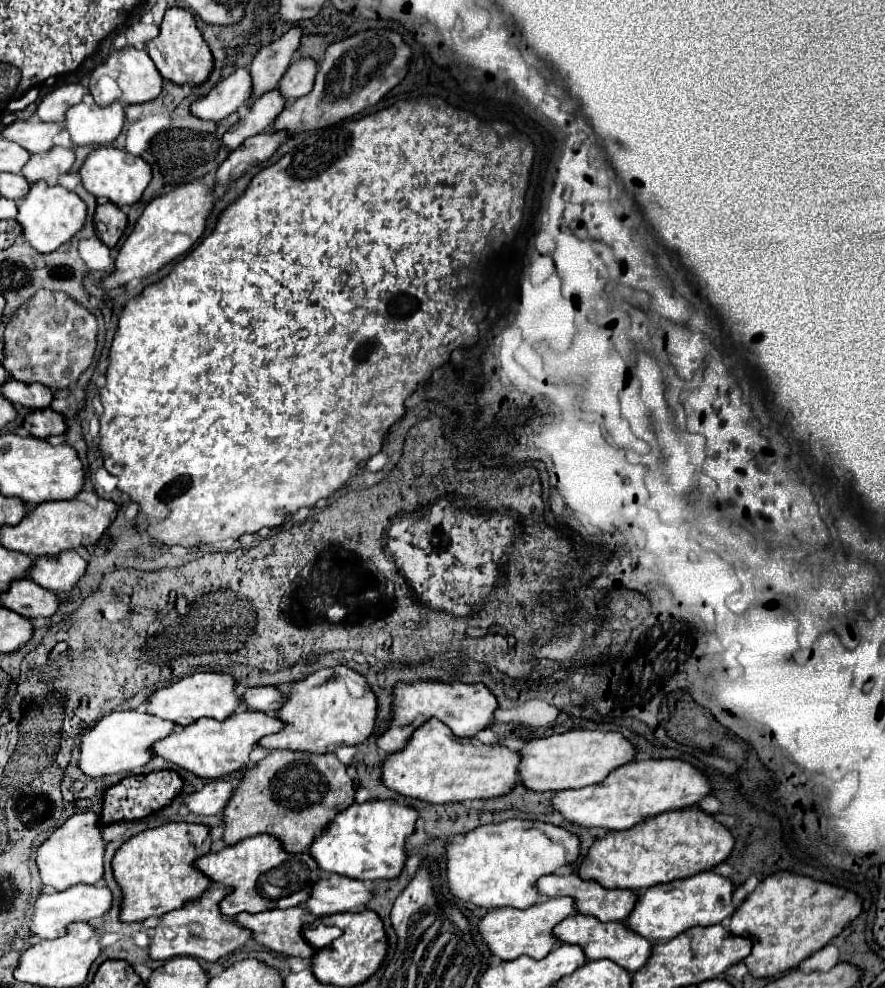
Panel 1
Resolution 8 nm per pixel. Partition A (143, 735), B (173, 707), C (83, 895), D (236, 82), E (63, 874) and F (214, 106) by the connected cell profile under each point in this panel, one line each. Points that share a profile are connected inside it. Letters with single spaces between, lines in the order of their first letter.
A
B
C
D F
E

